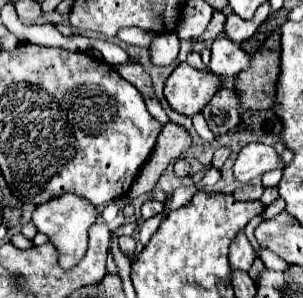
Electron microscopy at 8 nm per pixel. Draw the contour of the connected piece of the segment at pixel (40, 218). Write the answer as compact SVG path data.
M65 193L63 197L55 197L43 205L39 205L33 211L33 223L35 227L49 235L49 241L57 247L59 251L59 265L63 269L73 269L87 253L87 233L91 229L91 225L97 221L97 209L95 205L91 205L89 201L83 201L79 195L71 195Z

